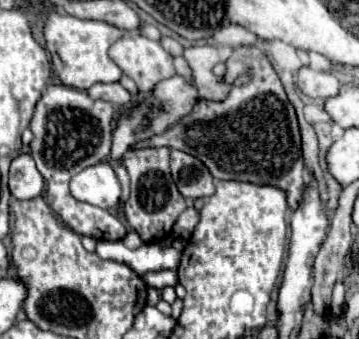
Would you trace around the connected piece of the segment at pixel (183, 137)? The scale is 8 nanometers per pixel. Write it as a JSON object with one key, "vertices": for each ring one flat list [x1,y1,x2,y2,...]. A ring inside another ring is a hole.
{"vertices":[[239,46,233,50,231,58,225,62,227,72,225,72,225,82,231,86,229,94,225,100,215,102,215,100,199,100,193,110,179,118,173,126,169,126,163,134,155,134,147,140,141,140,133,144,129,150,141,150,141,148,175,148,181,152,187,152,195,158,199,158,211,172,213,178,219,180,239,180,239,182,251,182,251,184,261,184,261,186,277,186,287,194,287,204,289,210,295,210,303,198,305,192,305,178,303,178,303,156,301,156,301,132,295,116,295,108,287,100,287,94,283,90,283,84,279,76,275,74,271,62,259,50,257,46],[251,72,253,78,245,86,233,86,233,80,243,74]]}

